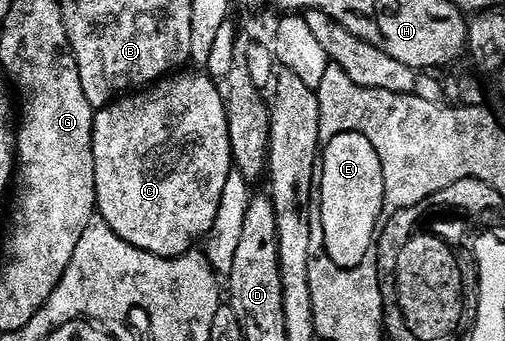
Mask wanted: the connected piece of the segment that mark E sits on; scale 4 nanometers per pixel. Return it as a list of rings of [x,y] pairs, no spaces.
[[[346,132],[325,142],[320,157],[318,204],[322,211],[324,249],[339,269],[357,269],[369,258],[378,233],[378,221],[386,207],[384,197],[384,168],[364,135]]]

